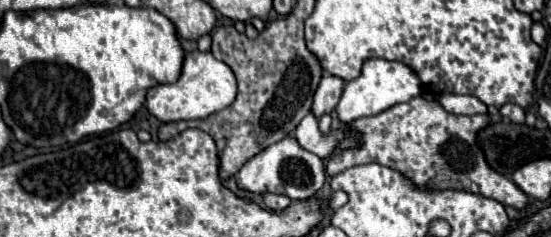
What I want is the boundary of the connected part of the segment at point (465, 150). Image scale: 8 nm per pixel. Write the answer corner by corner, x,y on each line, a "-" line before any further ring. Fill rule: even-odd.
414,97
378,115
362,117
352,125
346,125
362,133
362,147
332,155
326,163
326,173
334,177
354,165
380,163
410,177
418,189
464,189
492,197
502,205
522,209
528,203
526,193
504,175
492,171
484,159
484,153
476,145
476,133
486,125
486,115
454,115
448,113
438,101

